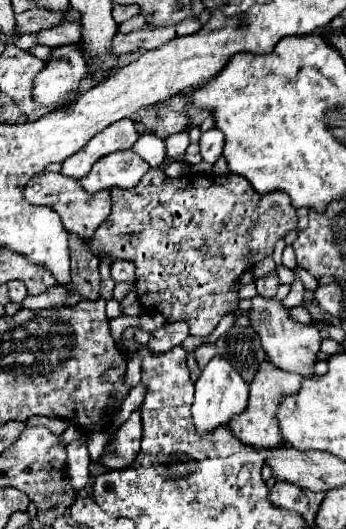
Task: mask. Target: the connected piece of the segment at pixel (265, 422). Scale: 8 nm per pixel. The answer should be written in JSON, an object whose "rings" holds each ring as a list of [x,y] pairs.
{"rings":[[[270,361],[262,363],[262,367],[258,367],[254,379],[250,381],[250,397],[248,397],[248,407],[246,411],[242,411],[242,415],[234,417],[234,421],[228,423],[230,431],[246,445],[252,445],[256,449],[270,449],[270,447],[280,447],[284,445],[284,439],[280,435],[278,429],[278,421],[276,421],[276,407],[282,399],[282,395],[292,395],[300,389],[302,383],[302,375],[298,373],[290,373],[290,371],[282,371],[280,367],[274,367]]]}

